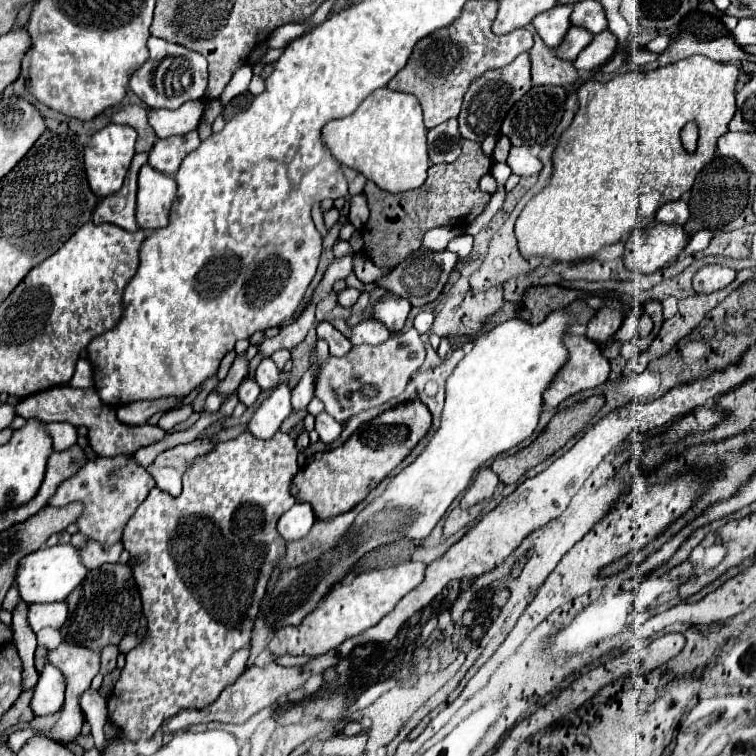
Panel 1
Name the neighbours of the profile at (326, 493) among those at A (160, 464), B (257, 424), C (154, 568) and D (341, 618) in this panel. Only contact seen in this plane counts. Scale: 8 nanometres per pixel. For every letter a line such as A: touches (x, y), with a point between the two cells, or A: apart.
A: apart
B: apart
C: touches (290, 486)
D: apart

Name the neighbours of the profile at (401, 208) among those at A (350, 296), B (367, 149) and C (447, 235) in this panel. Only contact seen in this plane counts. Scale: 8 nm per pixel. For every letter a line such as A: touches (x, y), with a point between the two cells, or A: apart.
A: apart
B: touches (399, 192)
C: touches (440, 226)

